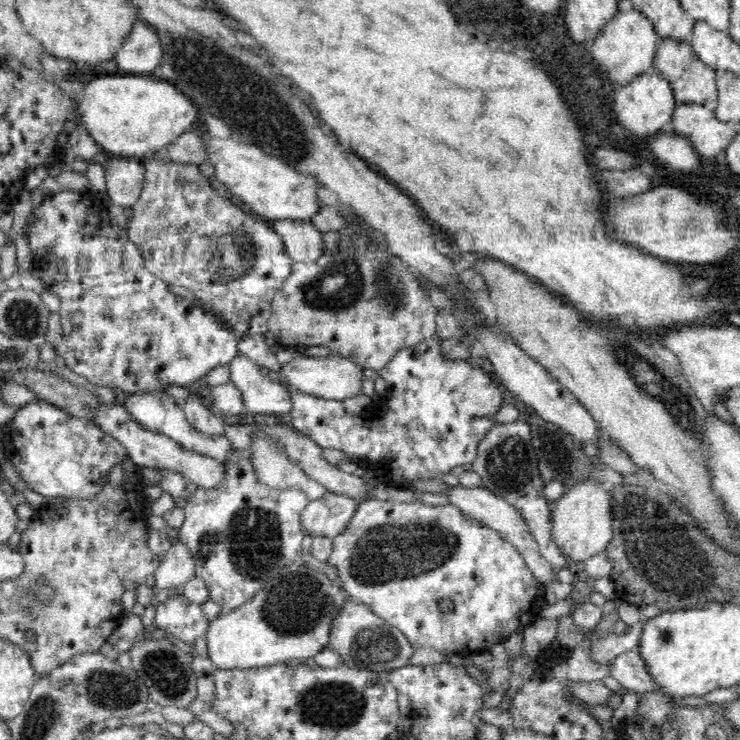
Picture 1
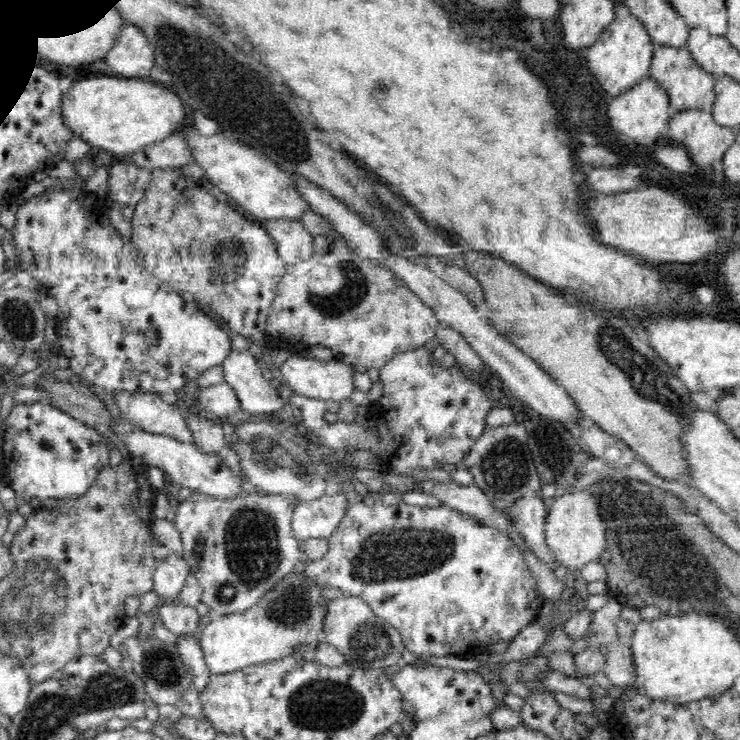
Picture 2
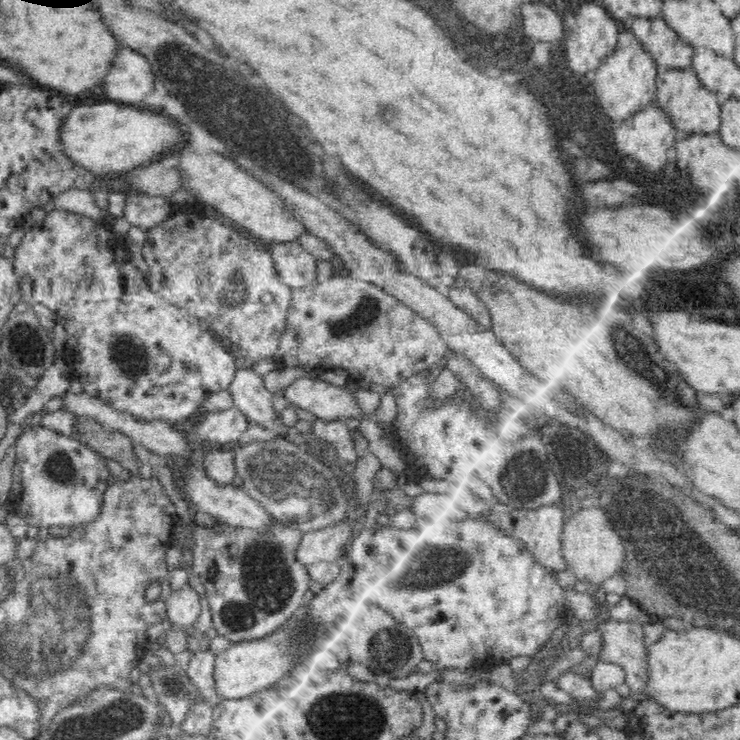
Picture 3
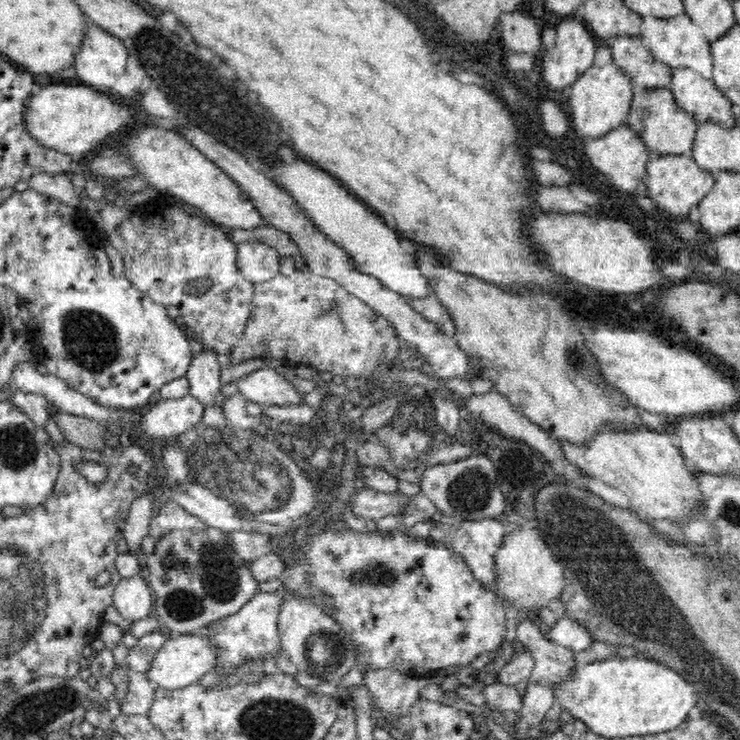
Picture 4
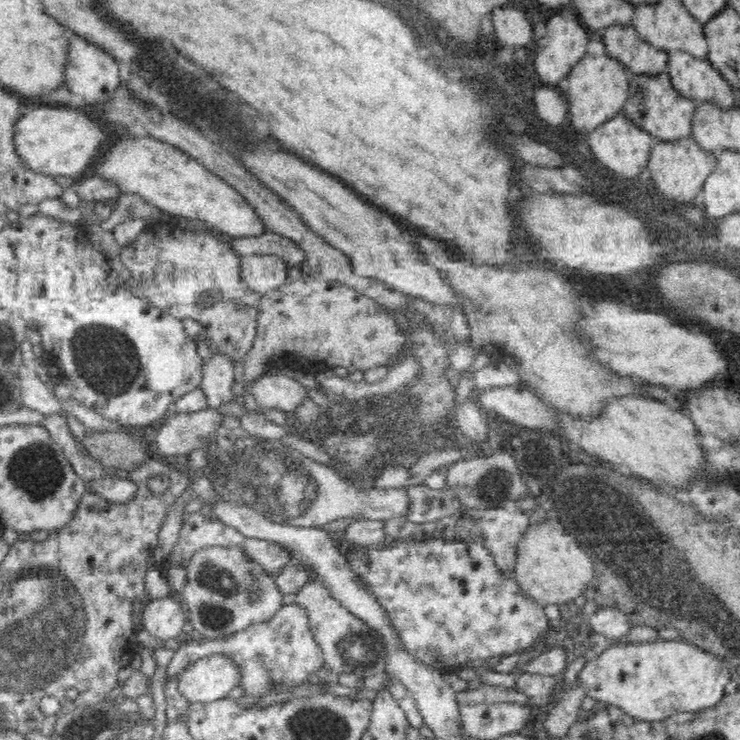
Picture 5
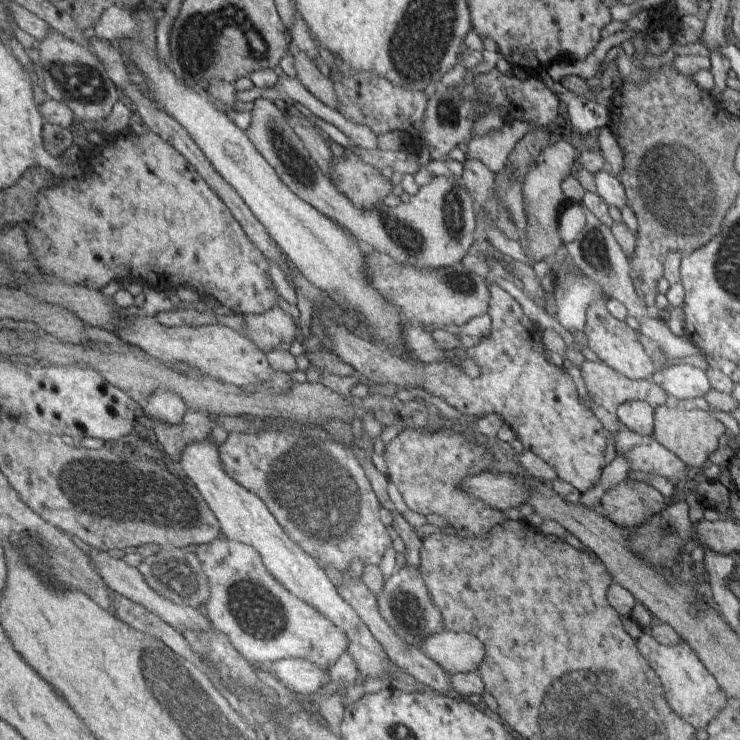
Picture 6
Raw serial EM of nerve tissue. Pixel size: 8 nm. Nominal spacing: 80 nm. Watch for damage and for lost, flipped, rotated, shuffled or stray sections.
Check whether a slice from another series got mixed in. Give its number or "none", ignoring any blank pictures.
6

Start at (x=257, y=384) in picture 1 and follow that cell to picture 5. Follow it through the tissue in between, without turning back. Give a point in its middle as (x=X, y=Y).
(x=219, y=375)

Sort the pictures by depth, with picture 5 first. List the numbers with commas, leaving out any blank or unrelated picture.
5, 4, 3, 2, 1

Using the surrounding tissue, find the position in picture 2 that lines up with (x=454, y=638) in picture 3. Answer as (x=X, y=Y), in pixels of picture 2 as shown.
(x=429, y=627)

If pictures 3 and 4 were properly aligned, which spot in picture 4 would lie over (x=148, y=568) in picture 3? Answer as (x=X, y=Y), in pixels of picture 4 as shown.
(x=100, y=551)

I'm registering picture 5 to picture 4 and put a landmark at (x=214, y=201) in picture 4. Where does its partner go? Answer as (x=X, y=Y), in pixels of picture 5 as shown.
(x=222, y=211)

